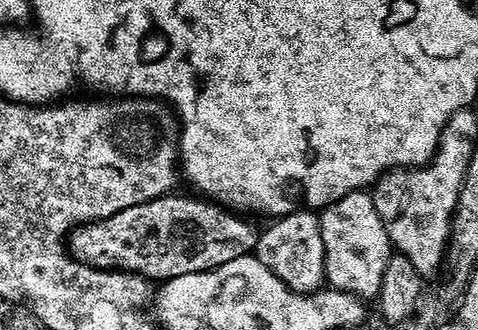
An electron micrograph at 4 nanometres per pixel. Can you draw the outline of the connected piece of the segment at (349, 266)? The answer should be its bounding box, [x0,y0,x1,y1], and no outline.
[318,190,390,298]

